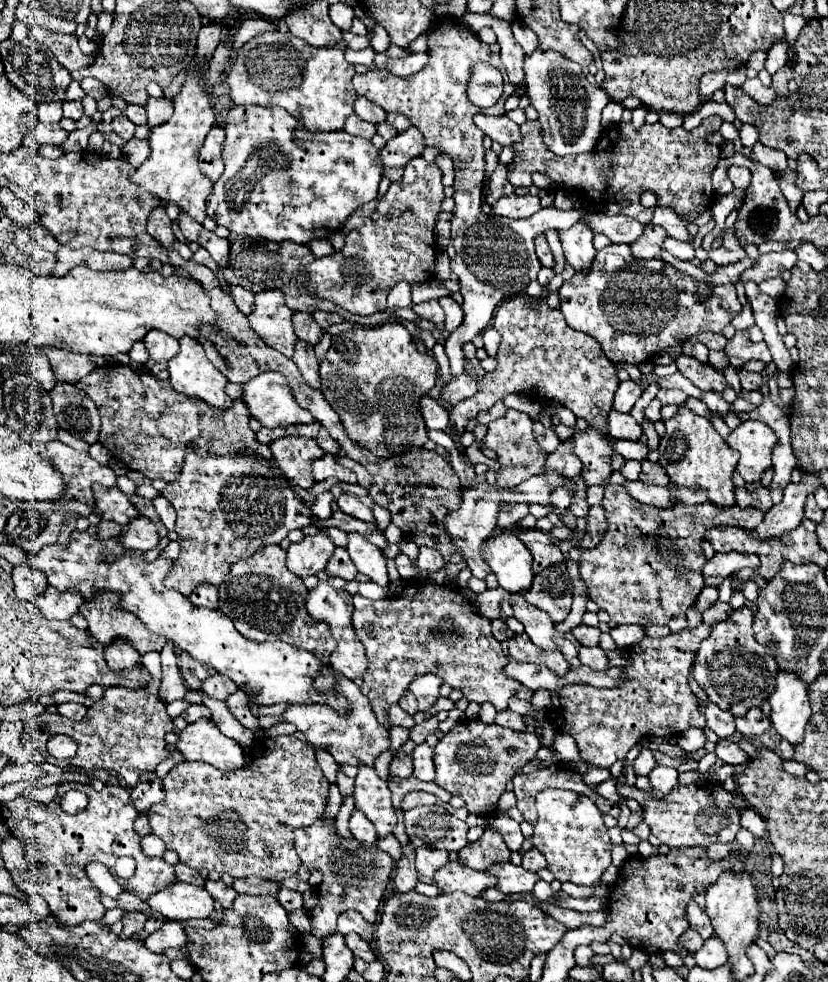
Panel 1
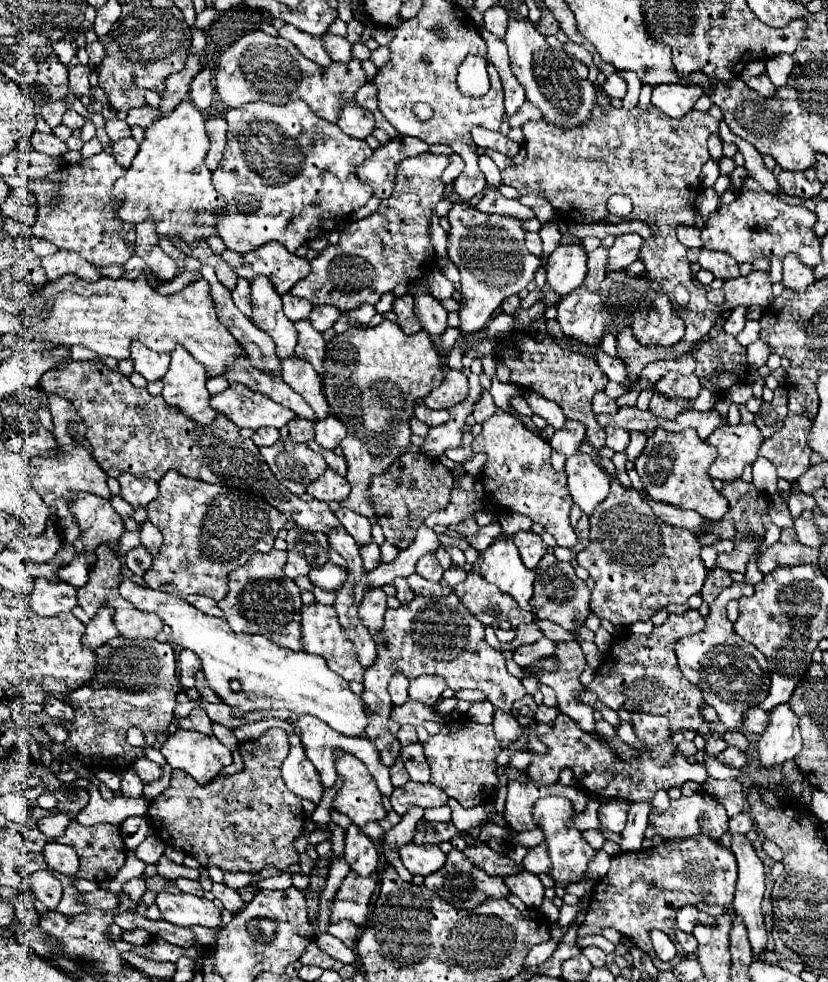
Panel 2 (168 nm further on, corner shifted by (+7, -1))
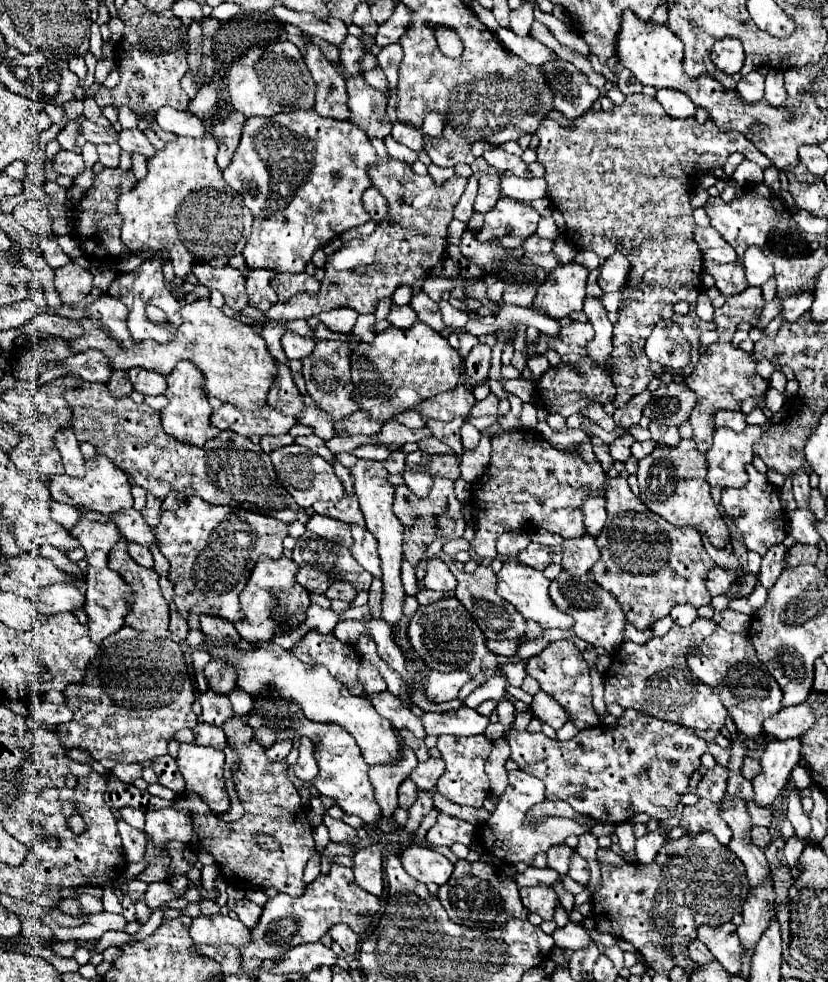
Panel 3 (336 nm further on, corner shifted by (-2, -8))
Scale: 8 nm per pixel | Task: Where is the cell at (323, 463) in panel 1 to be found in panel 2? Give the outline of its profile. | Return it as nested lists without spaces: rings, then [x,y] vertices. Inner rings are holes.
[[[327,467],[321,479],[315,479],[313,483],[309,483],[307,493],[321,501],[343,501],[351,493],[351,487],[345,477],[337,475],[333,469]]]

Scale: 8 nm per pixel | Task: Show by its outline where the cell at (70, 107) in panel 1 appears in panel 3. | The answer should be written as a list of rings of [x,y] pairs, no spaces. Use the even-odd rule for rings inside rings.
[[[82,120],[80,126],[82,126],[82,136],[92,144],[104,144],[104,142],[112,144],[118,140],[118,132],[112,126],[98,126],[88,120]]]

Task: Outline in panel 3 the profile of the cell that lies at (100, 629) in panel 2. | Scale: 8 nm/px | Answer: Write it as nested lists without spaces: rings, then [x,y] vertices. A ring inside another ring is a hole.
[[[80,518],[76,522],[76,526],[70,530],[70,534],[80,542],[80,548],[86,552],[86,560],[88,560],[88,572],[86,572],[88,592],[86,592],[84,612],[88,616],[90,636],[92,636],[92,640],[96,644],[100,644],[106,636],[118,632],[124,626],[124,616],[126,616],[126,612],[130,608],[130,588],[126,588],[126,582],[122,582],[122,578],[114,570],[108,568],[108,552],[118,542],[120,532],[114,526],[114,522],[100,524],[100,522],[90,522],[86,518]]]

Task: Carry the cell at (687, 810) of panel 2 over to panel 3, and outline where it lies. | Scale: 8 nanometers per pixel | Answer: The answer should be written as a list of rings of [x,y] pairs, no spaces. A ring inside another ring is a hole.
[[[698,800],[694,806],[684,806],[684,818],[680,826],[688,828],[690,834],[712,832],[718,838],[718,842],[726,846],[732,838],[732,830],[720,818],[718,810],[718,804],[712,804],[710,800]]]

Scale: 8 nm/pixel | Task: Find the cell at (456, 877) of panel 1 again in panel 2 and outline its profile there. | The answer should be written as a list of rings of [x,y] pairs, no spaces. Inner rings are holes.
[[[455,849],[447,855],[447,863],[443,865],[443,869],[425,877],[425,887],[429,887],[439,897],[443,897],[445,901],[449,901],[461,909],[477,907],[477,905],[481,905],[481,901],[491,899],[491,897],[507,897],[509,895],[509,889],[505,887],[501,877],[489,877],[485,871],[477,869],[461,851],[455,851]]]

